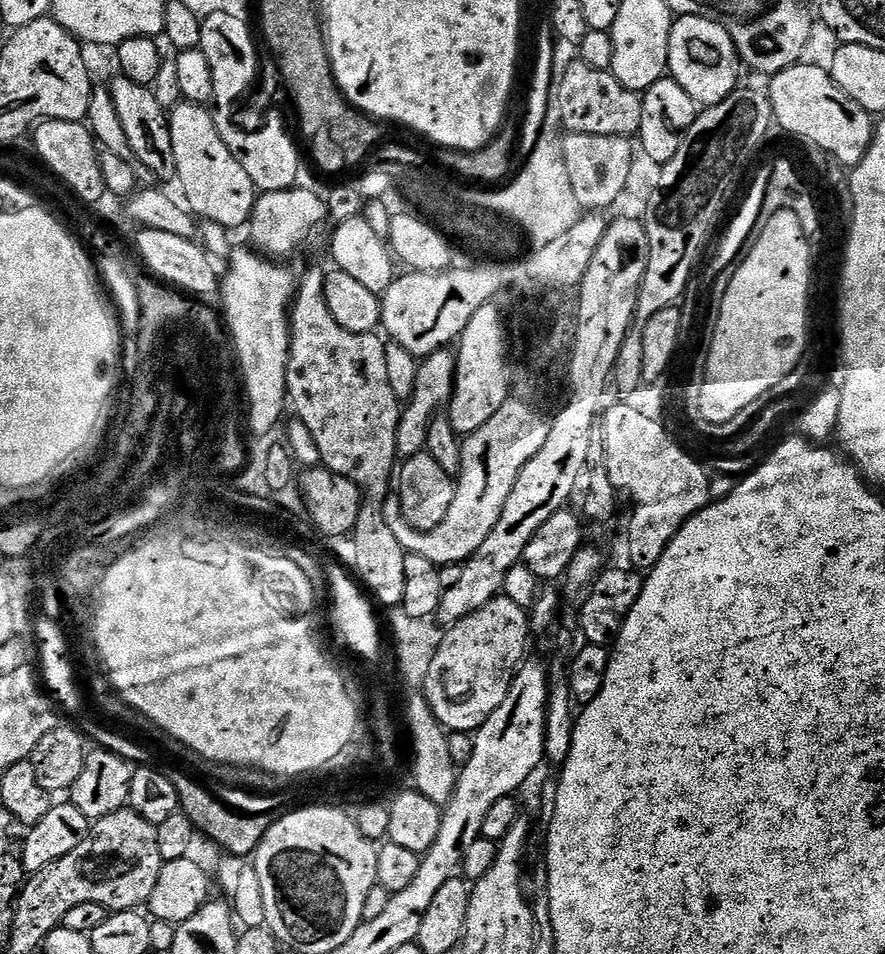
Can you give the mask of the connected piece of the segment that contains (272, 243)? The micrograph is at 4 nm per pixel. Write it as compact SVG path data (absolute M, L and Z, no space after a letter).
M297 186L278 192L257 195L252 218L246 225L246 232L252 235L251 247L269 258L288 258L312 236L312 231L325 219L329 219L328 205L323 195Z

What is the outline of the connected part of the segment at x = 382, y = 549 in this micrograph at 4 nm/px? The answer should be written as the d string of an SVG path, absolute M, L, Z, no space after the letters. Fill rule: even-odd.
M312 268L298 280L296 299L290 309L292 341L288 351L288 399L291 411L292 408L296 411L295 419L301 420L306 430L314 434L320 464L342 478L350 478L350 482L360 487L365 501L377 500L377 504L361 503L358 522L350 533L350 541L352 540L352 552L356 555L359 583L367 589L377 605L385 604L386 607L396 610L403 605L406 594L406 553L398 538L394 538L390 526L386 526L384 505L380 502L387 500L390 495L388 479L391 476L393 479L394 469L398 464L396 435L400 429L402 401L394 394L394 390L390 390L390 377L386 375L385 341L379 340L379 335L376 334L363 336L338 326L334 314L330 314L330 306L326 304L325 277L325 269Z

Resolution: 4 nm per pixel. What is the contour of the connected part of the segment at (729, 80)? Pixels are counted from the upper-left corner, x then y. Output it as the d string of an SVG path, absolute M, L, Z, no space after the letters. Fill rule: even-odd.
M680 16L673 21L668 72L699 107L718 105L730 93L735 92L741 83L740 68L742 69L742 61L729 32L718 26L715 20L701 16Z

